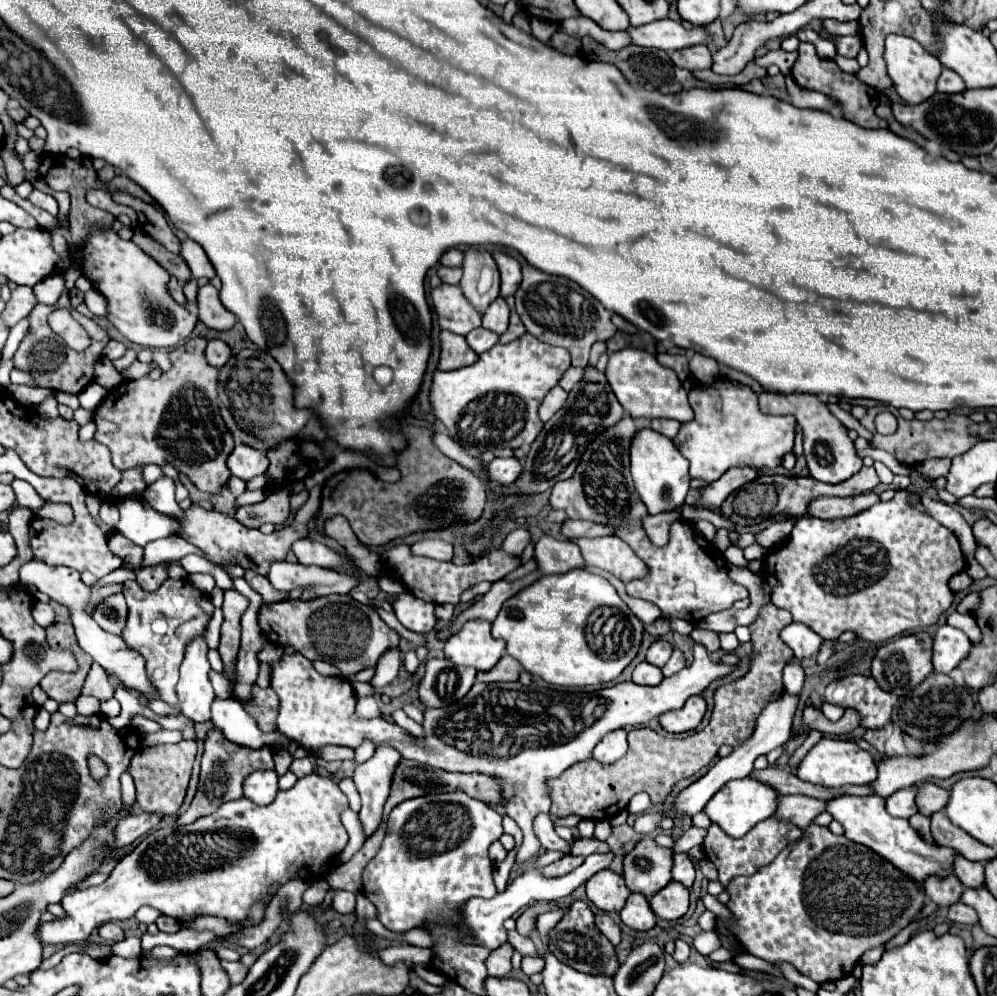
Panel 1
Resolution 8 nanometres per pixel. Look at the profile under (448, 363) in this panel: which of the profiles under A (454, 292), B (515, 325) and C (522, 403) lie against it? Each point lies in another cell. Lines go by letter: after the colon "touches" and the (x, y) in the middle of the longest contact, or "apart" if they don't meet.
A: touches (453, 332)
B: apart
C: touches (459, 367)

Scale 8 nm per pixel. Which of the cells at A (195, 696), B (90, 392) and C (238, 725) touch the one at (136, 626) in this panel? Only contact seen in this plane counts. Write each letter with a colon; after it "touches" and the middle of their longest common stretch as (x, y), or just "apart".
A: touches (179, 673)
B: apart
C: apart

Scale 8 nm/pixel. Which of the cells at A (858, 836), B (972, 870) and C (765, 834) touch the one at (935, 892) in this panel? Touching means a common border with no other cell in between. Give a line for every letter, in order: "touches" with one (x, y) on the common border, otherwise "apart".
A: touches (936, 876)
B: touches (959, 879)
C: apart

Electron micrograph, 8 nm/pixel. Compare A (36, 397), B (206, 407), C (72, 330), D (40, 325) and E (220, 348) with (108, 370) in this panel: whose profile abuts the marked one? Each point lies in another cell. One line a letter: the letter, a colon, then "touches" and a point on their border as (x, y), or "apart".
A: apart
B: touches (116, 386)
C: apart
D: touches (93, 367)
E: apart

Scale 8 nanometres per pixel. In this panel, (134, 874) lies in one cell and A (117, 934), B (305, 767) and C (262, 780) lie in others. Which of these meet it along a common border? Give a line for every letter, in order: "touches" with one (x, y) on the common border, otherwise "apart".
A: touches (111, 922)
B: touches (306, 775)
C: touches (262, 804)

